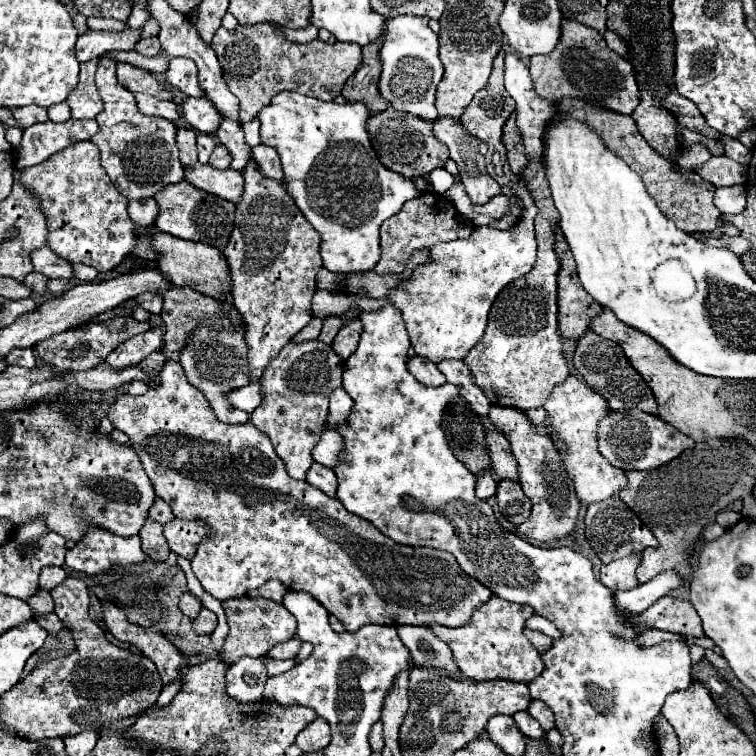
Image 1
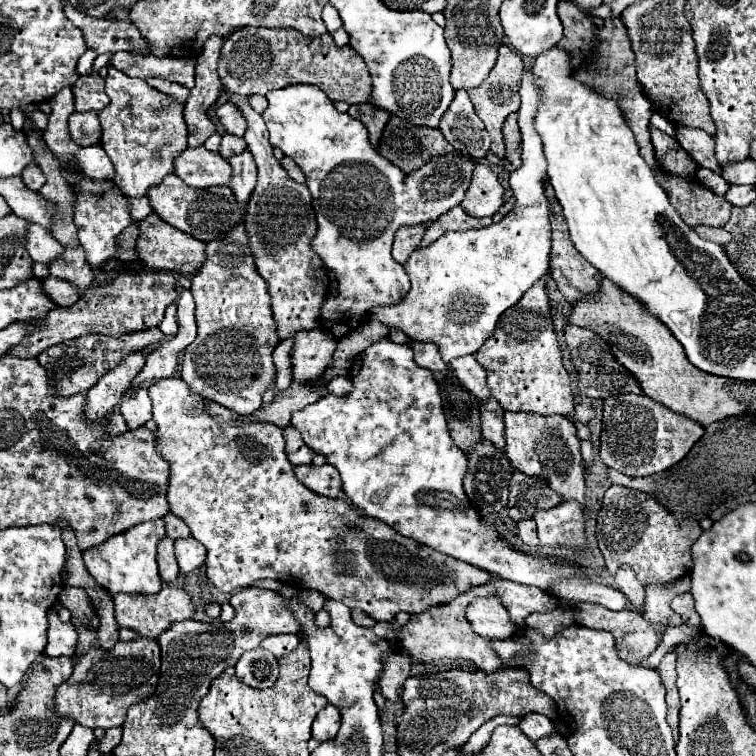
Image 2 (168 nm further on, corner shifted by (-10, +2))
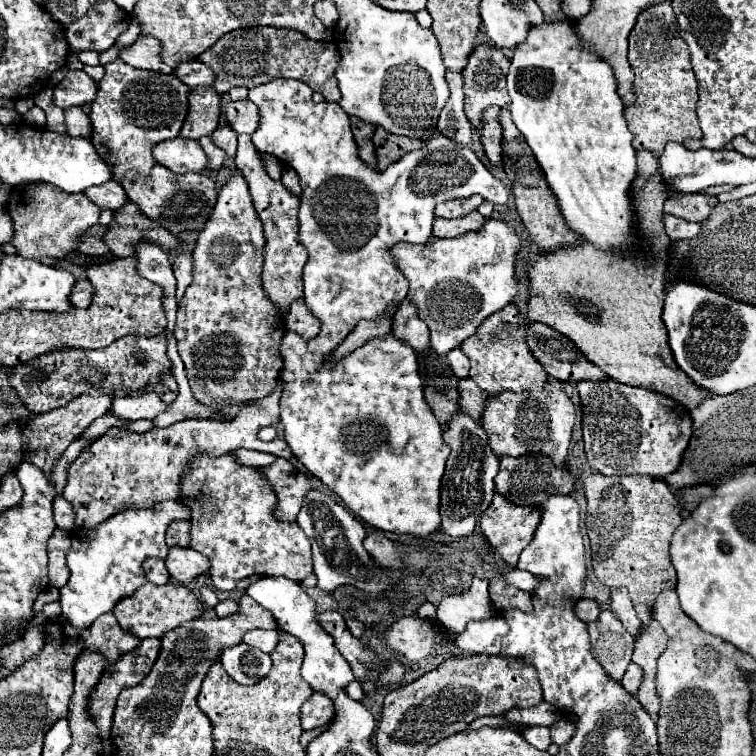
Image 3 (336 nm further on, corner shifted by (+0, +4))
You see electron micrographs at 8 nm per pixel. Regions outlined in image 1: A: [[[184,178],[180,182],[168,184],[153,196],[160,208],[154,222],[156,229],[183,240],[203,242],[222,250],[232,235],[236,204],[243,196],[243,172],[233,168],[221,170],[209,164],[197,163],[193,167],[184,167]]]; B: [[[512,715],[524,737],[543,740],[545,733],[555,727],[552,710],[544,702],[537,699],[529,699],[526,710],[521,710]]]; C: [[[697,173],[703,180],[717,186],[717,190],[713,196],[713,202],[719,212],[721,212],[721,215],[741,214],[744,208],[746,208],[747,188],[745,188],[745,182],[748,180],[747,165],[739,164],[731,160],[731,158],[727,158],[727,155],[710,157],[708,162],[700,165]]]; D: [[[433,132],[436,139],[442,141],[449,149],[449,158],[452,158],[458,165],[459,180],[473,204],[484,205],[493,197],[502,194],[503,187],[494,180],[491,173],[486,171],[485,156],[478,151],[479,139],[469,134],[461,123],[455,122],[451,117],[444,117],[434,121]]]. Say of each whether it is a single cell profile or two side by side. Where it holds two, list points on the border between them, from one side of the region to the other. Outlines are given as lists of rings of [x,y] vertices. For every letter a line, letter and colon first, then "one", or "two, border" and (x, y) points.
A: two, border (185, 180), (204, 191), (227, 199), (235, 205)
B: two, border (525, 710), (536, 721), (545, 732)
C: two, border (744, 185), (737, 184), (717, 187)
D: one

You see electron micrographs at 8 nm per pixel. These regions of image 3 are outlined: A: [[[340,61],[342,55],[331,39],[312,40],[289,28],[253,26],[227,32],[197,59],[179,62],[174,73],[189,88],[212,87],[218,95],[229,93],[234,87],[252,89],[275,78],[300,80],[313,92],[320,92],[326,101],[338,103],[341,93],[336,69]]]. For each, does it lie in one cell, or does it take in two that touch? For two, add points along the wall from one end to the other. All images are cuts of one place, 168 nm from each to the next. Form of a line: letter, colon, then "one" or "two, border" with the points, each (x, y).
A: two, border (196, 59), (202, 61), (213, 72), (212, 86)

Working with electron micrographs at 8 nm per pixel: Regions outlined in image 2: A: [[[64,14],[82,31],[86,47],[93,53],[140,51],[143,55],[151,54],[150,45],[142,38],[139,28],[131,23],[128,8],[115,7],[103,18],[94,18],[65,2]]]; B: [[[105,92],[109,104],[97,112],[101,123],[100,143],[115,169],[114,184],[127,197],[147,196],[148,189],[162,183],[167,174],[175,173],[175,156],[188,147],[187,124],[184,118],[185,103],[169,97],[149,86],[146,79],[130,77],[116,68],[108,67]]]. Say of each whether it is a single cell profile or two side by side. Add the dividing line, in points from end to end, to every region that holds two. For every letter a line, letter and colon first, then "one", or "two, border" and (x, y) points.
A: one
B: one

